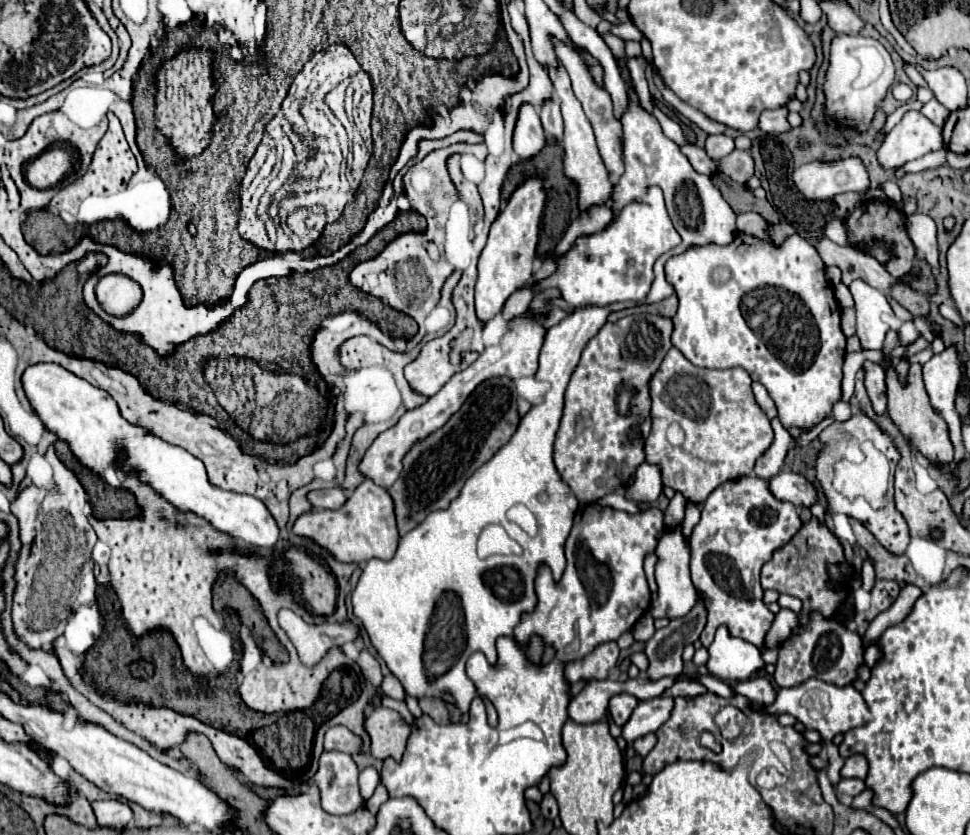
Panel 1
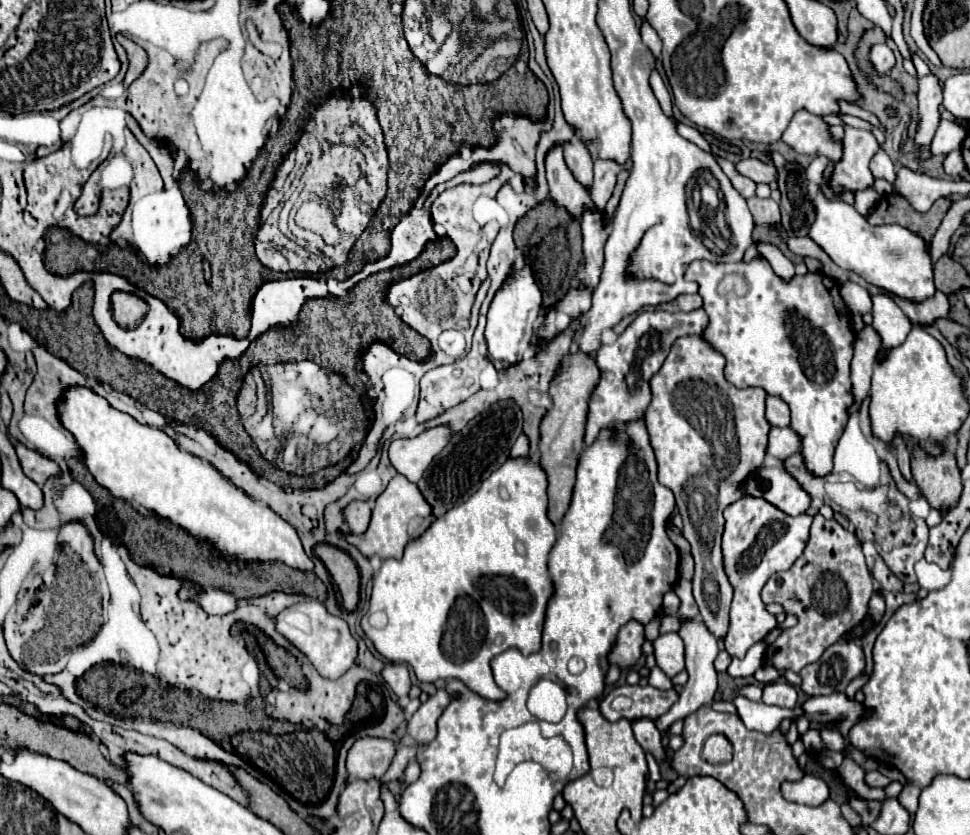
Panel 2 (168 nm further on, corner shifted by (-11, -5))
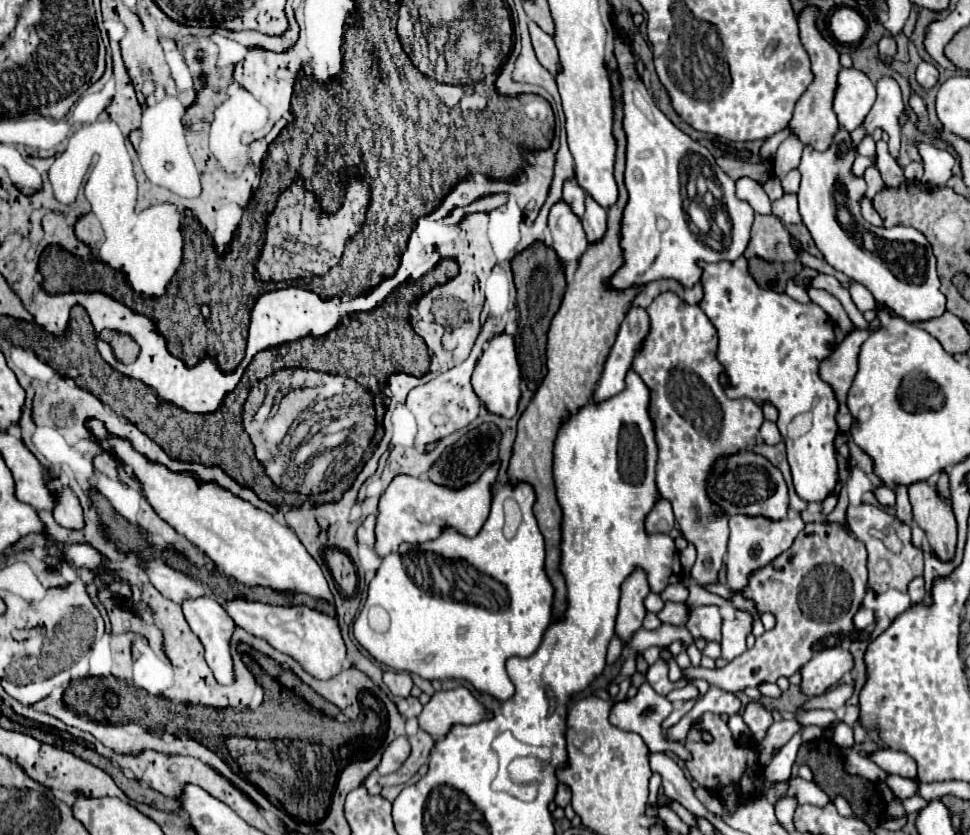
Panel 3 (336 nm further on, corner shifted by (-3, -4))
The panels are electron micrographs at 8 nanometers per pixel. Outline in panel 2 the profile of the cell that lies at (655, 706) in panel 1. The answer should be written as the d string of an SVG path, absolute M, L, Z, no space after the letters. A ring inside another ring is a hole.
M700 619L682 623L678 635L682 637L682 641L684 641L684 645L686 645L686 671L688 671L690 679L688 679L688 683L680 689L680 699L678 699L678 703L674 703L672 709L660 717L660 723L656 723L656 727L658 727L660 731L668 729L674 721L688 717L690 713L694 713L694 711L696 711L698 707L702 707L704 703L712 703L712 697L714 697L714 693L716 693L716 689L718 689L714 659L716 659L716 655L718 655L720 649L718 649L716 637L704 627L704 623L702 623Z

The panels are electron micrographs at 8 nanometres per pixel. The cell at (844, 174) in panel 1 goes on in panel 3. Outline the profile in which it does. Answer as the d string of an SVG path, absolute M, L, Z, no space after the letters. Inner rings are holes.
M894 78L878 80L876 92L878 92L876 102L874 102L872 110L868 112L868 118L864 118L864 126L858 126L856 130L850 132L852 150L858 148L858 144L864 140L864 134L872 136L876 128L882 128L889 135L889 152L897 160L901 139L901 128L900 124L898 124L898 118L904 112L902 94L900 94L900 88L898 88Z

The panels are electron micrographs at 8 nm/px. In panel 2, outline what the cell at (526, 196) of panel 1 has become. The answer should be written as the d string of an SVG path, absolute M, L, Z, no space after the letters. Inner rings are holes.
M522 259L522 263L514 265L514 275L508 277L504 287L496 293L488 311L486 341L488 341L492 363L498 369L510 369L512 365L524 359L524 353L530 347L530 341L534 335L540 303L542 303L542 295L540 295L538 283L536 279L532 279L532 271L528 271L528 259Z

